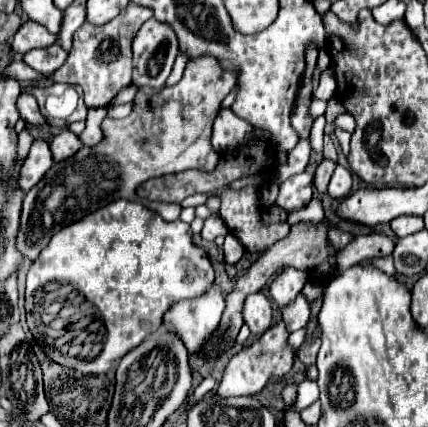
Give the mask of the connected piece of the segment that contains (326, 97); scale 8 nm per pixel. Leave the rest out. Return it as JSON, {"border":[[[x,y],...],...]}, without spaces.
{"border":[[[322,71],[320,79],[318,79],[318,87],[312,93],[312,101],[330,101],[334,97],[336,91],[336,81],[332,77],[330,71]]]}

